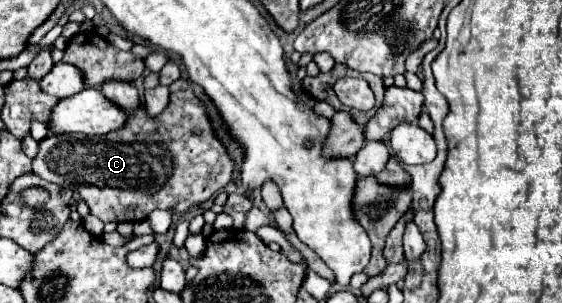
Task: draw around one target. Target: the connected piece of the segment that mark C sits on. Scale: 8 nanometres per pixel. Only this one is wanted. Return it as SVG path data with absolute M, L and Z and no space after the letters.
M180 90L170 94L170 104L160 116L148 116L140 106L138 112L128 116L128 124L122 130L108 132L102 136L74 136L60 134L48 136L40 142L40 152L34 158L34 174L42 180L68 186L80 194L88 204L90 214L102 222L140 222L152 210L176 210L188 212L192 206L206 202L210 196L218 194L232 178L234 160L230 158L226 146L216 136L206 108L196 98L192 90Z

